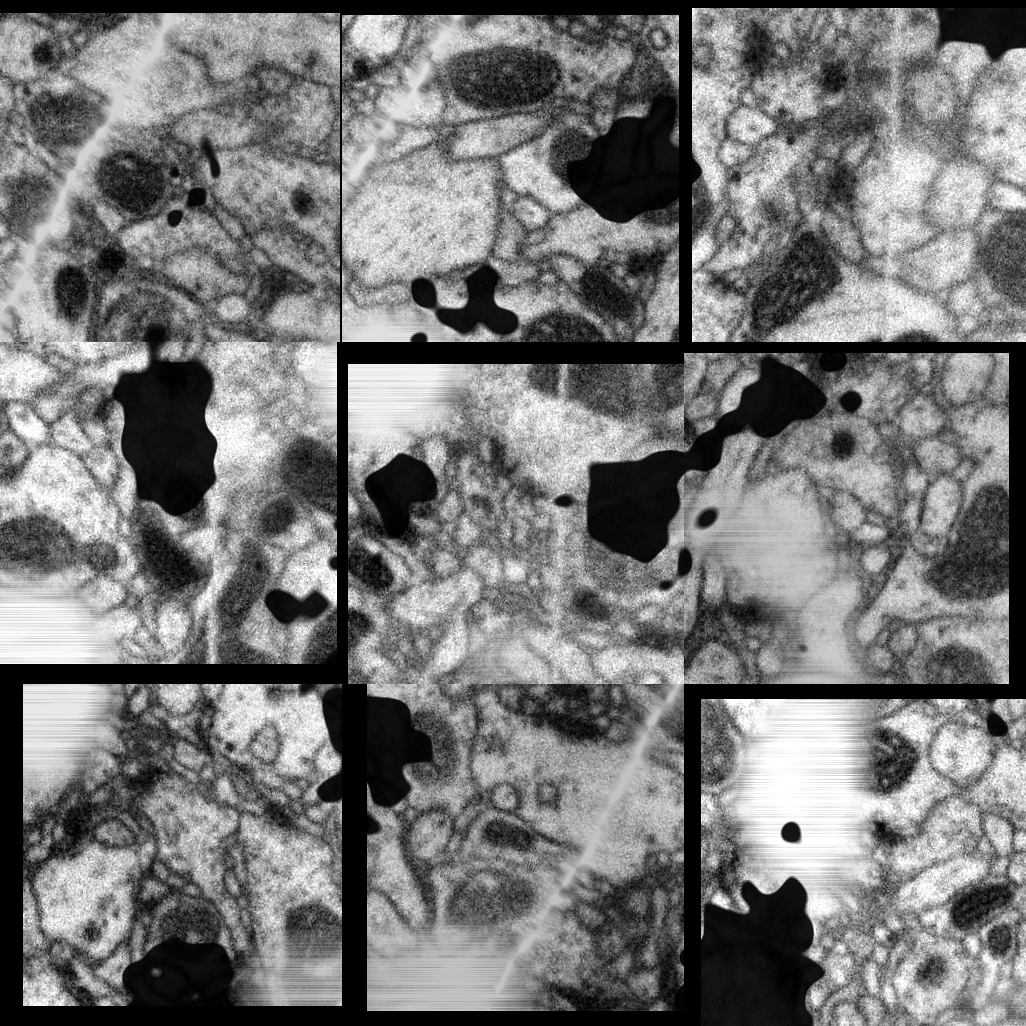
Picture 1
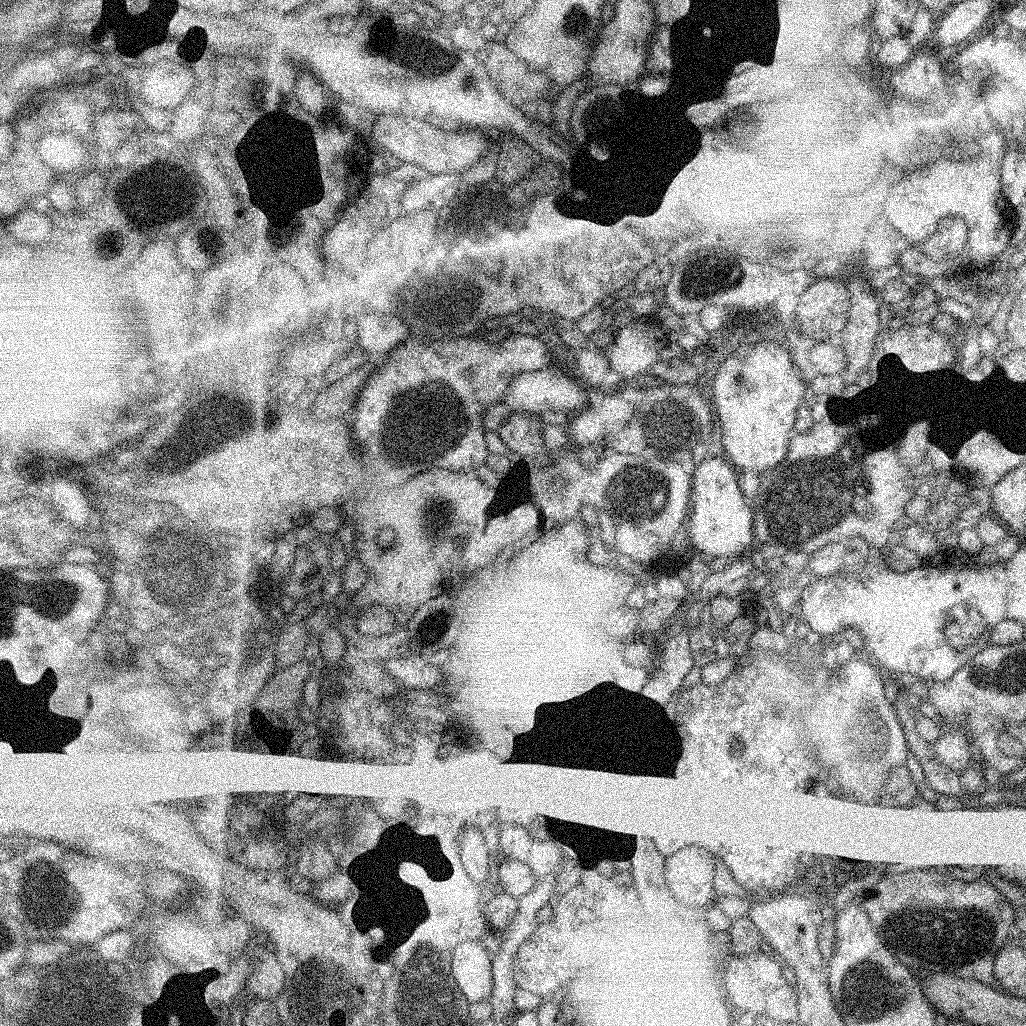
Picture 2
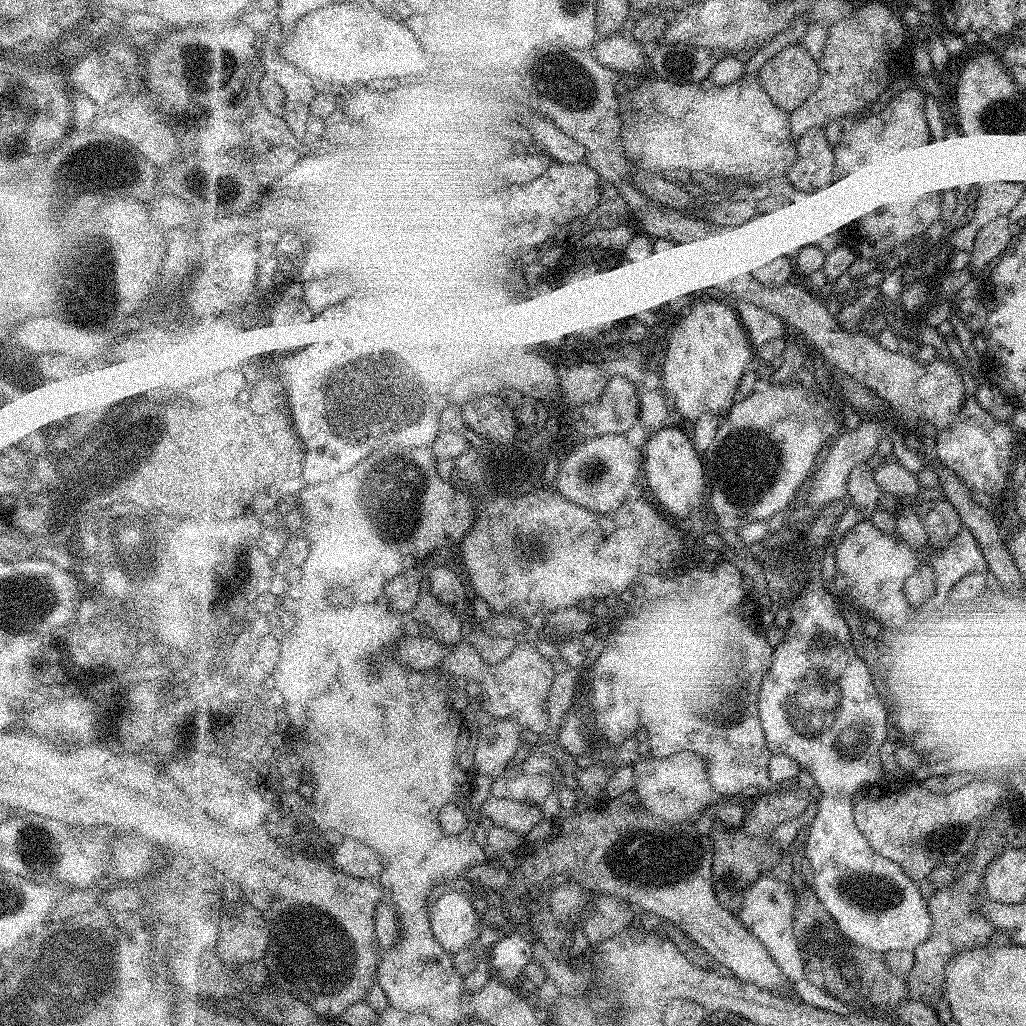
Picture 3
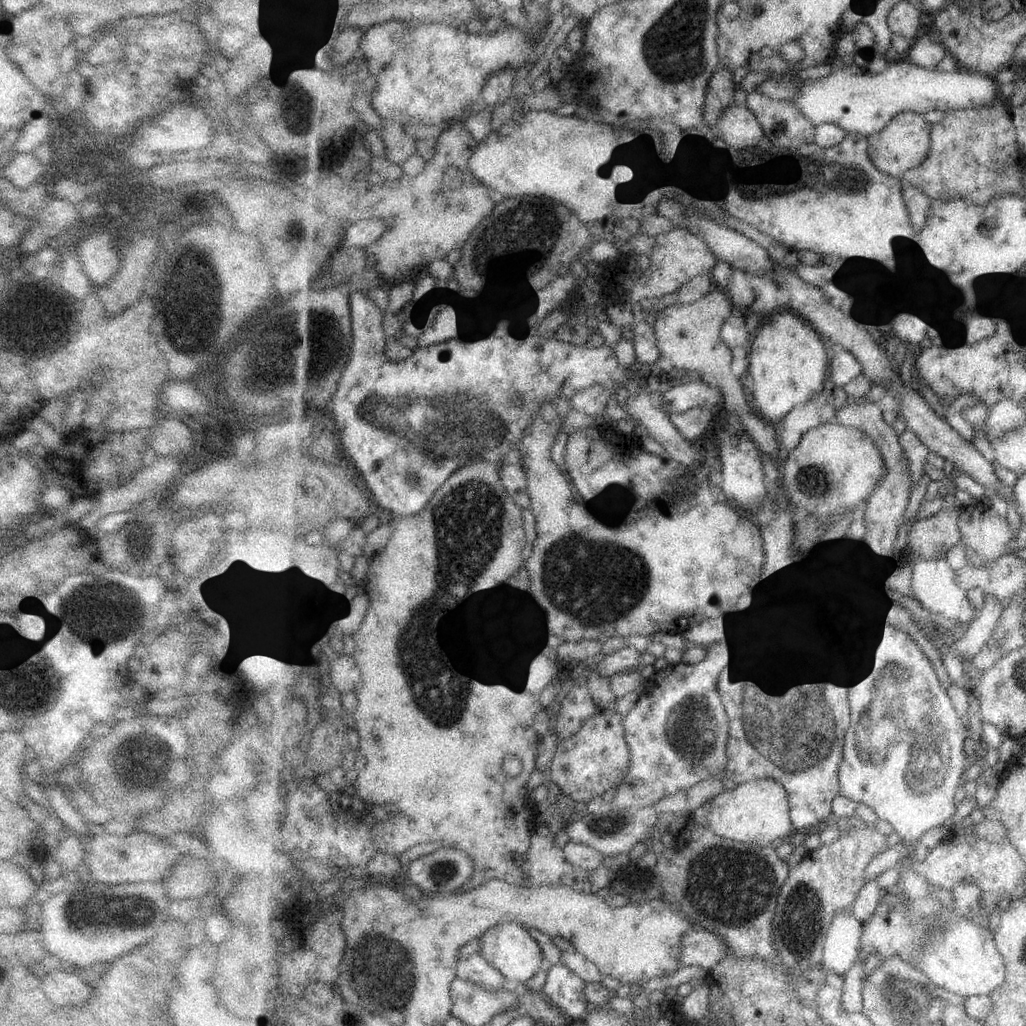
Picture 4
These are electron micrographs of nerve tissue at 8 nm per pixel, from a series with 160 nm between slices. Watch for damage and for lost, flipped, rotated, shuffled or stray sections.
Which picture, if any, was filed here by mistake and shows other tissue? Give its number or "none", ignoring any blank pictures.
none

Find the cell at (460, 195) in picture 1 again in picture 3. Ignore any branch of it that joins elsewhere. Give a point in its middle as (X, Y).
(1025, 1017)

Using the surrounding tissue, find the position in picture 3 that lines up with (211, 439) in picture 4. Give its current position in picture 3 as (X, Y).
(126, 419)

